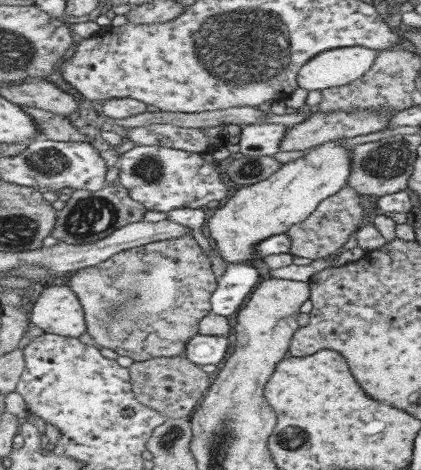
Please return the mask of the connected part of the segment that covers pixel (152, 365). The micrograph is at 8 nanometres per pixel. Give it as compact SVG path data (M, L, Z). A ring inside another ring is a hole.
M158 357L135 361L129 369L136 398L144 405L159 410L168 419L191 417L212 386L210 376L200 367L188 357Z

